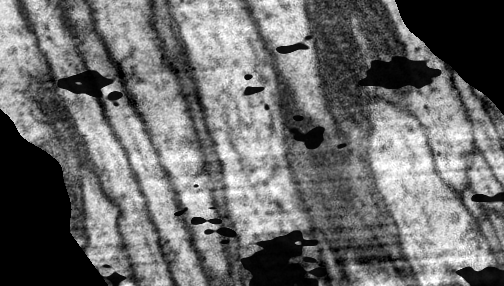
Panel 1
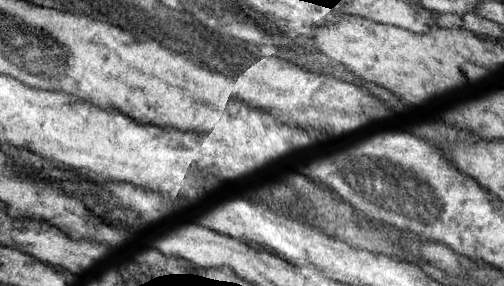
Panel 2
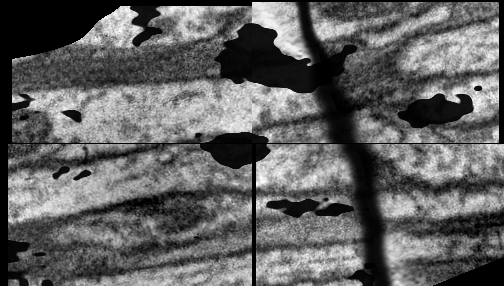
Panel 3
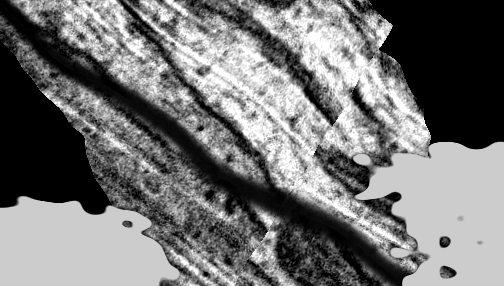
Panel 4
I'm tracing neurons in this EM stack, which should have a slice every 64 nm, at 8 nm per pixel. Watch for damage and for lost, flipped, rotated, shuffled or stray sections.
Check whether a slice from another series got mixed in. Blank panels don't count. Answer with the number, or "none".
none

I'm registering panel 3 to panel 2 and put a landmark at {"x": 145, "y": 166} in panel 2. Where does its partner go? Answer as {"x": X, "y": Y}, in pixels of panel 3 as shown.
{"x": 148, "y": 187}

